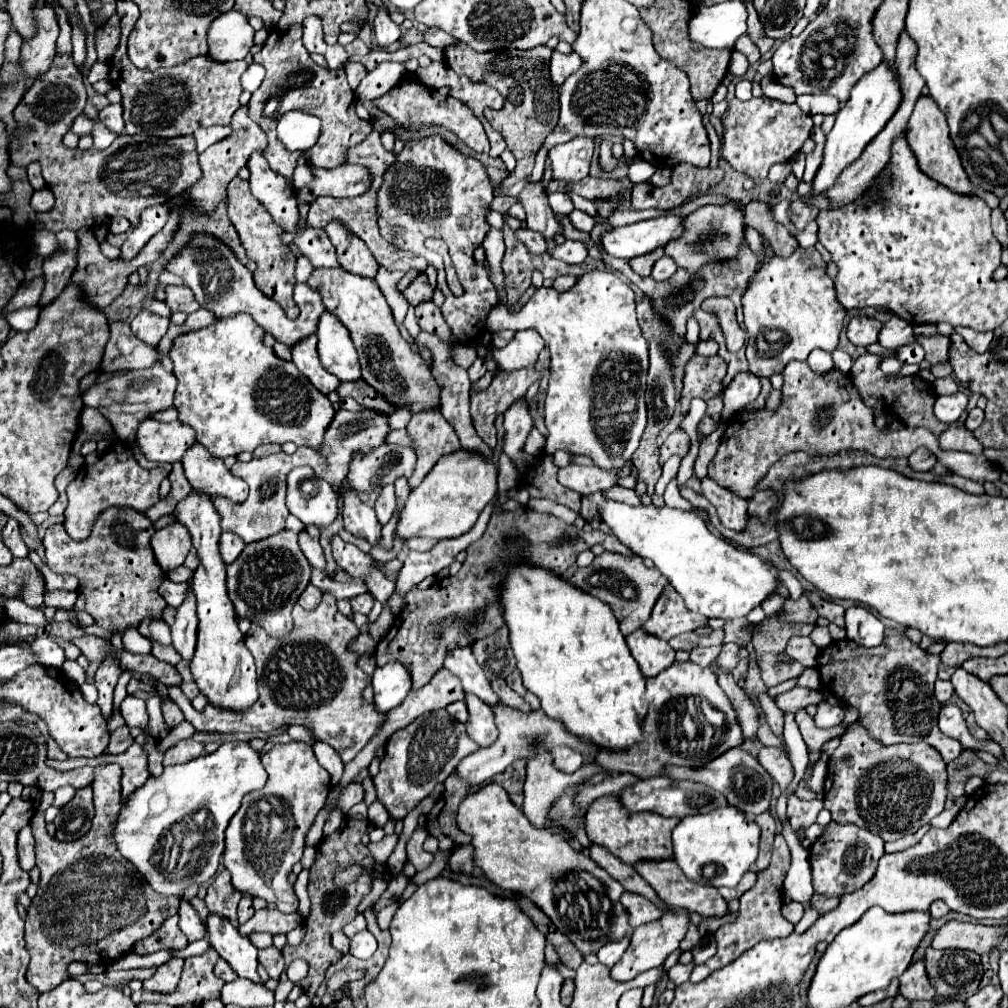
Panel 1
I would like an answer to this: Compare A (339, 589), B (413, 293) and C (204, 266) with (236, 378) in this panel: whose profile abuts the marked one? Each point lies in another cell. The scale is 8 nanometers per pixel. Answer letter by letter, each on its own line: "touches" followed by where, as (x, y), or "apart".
A: apart
B: apart
C: touches (248, 315)

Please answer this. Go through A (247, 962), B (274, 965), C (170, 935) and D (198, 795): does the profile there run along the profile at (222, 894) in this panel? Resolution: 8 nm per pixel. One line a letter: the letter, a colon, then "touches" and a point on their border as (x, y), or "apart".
A: touches (226, 917)
B: apart
C: apart
D: touches (214, 875)

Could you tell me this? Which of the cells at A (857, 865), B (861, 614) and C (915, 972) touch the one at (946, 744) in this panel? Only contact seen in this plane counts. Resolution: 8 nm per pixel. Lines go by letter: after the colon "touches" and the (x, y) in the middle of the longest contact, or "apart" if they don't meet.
A: apart
B: touches (865, 646)
C: apart

